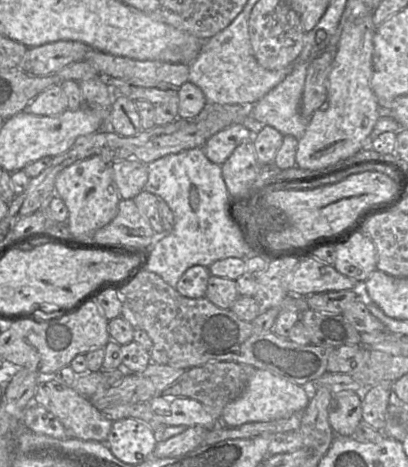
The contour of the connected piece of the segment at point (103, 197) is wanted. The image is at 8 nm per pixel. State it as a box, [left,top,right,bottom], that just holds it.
[55,156,121,240]

